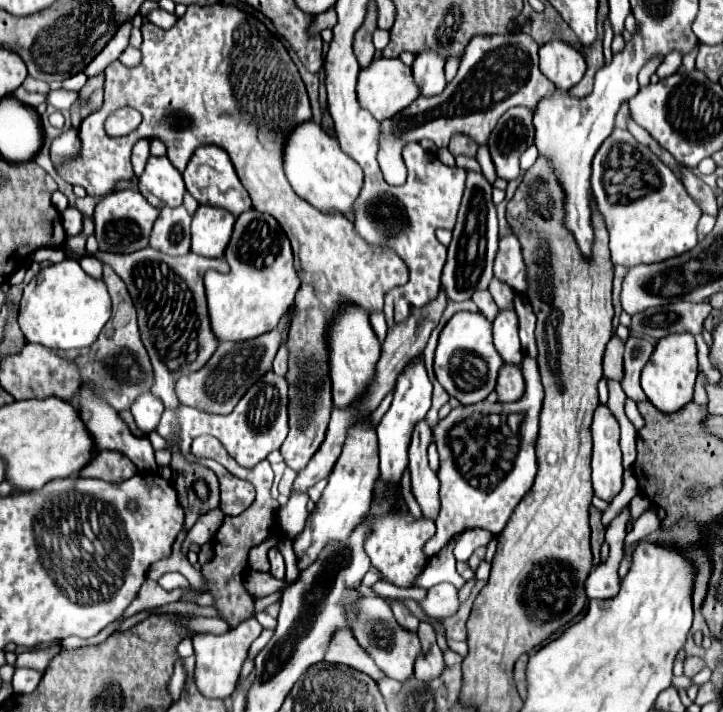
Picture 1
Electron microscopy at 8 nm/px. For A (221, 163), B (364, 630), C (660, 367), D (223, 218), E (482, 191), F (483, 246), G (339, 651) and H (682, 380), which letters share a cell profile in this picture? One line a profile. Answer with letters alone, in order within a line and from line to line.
A
B
C H
D
E F
G

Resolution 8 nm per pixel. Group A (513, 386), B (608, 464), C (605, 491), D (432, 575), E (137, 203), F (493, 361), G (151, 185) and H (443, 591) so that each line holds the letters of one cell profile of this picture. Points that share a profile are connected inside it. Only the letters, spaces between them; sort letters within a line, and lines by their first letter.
A
B C
D
E
F
G
H

